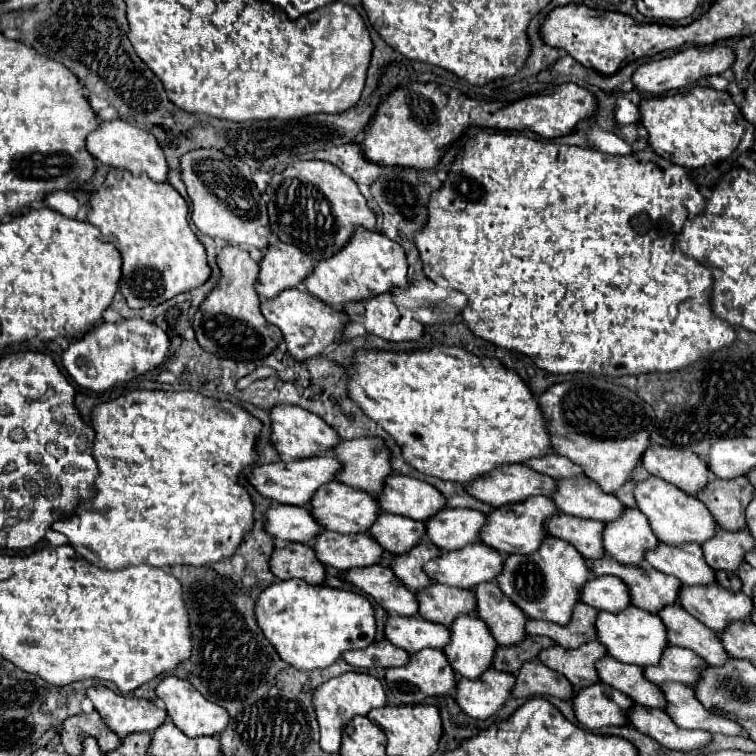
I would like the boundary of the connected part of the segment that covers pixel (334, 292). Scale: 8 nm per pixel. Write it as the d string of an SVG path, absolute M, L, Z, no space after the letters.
M363 227L355 231L345 249L331 259L317 263L313 273L305 279L307 291L335 309L343 309L343 305L351 301L377 297L391 289L405 289L407 285L407 259L403 247L387 239L383 233L373 233Z

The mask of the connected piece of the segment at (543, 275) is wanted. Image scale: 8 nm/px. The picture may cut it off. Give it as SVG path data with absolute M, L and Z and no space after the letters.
M479 133L467 141L463 155L457 157L457 161L453 163L441 191L431 195L429 225L415 235L415 243L425 265L425 275L441 287L459 291L469 301L463 311L463 321L477 337L491 341L497 347L525 353L535 361L537 367L549 373L593 373L623 377L655 371L679 371L735 341L735 327L713 313L711 271L705 265L699 265L699 261L695 261L693 257L687 257L677 245L683 223L689 217L697 217L703 211L703 205L707 205L707 199L699 193L699 187L691 179L689 171L659 157L651 149L625 157L615 157L595 149L543 143L525 135Z

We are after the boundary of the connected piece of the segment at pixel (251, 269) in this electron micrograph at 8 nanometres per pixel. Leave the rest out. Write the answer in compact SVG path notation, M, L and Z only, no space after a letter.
M239 245L223 247L217 255L217 263L221 267L221 281L201 303L193 319L197 343L201 349L217 357L233 361L261 361L283 341L283 333L279 333L275 325L269 325L261 313L261 299L255 293L259 265L249 257L249 251Z

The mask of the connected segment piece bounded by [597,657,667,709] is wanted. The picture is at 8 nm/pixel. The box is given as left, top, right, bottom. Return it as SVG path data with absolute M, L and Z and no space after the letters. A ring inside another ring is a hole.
M605 657L597 663L597 671L603 683L619 689L621 693L627 693L637 705L659 709L667 705L667 701L663 701L663 693L659 693L659 687L647 681L643 675L645 671L639 665L627 665L615 661L613 657Z

